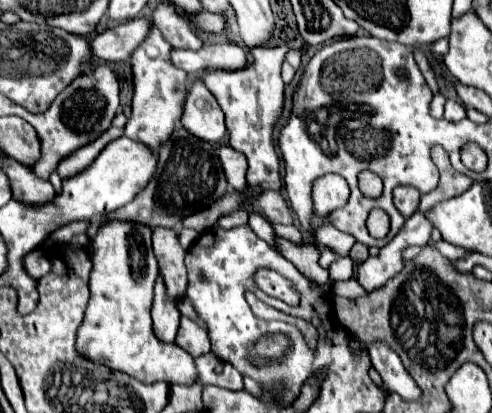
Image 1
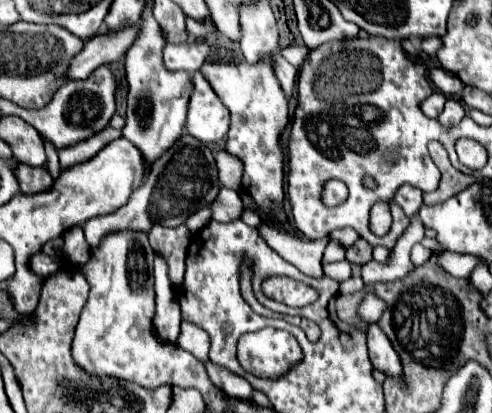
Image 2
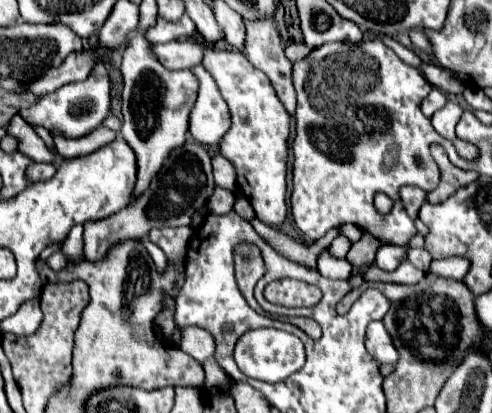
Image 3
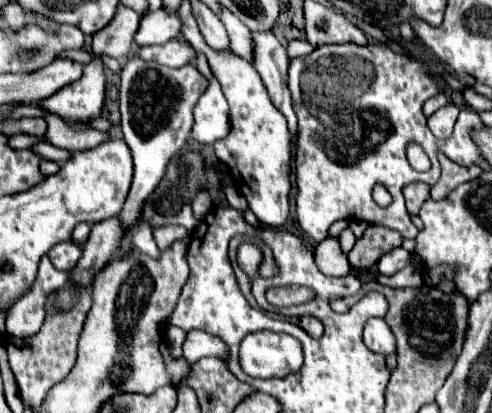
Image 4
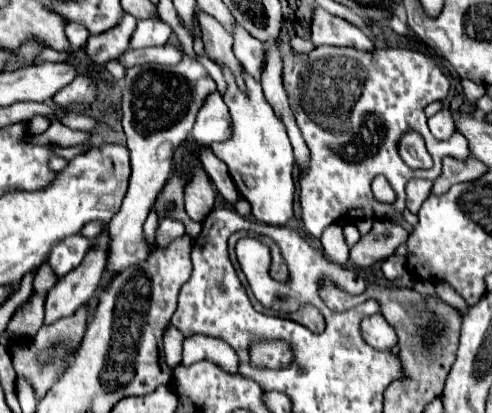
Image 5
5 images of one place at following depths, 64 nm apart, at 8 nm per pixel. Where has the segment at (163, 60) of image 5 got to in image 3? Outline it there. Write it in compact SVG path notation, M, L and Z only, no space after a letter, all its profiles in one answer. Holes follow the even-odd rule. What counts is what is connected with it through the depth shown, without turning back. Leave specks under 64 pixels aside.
M172 40L166 44L154 44L152 52L168 70L194 68L202 62L202 48L192 40Z

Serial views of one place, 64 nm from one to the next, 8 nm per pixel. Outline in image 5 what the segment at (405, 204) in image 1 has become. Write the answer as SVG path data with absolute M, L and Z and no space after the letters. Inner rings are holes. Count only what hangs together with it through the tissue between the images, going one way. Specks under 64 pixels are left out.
M410 180L406 186L406 208L416 214L422 206L422 202L428 198L428 194L432 192L432 182L430 180Z

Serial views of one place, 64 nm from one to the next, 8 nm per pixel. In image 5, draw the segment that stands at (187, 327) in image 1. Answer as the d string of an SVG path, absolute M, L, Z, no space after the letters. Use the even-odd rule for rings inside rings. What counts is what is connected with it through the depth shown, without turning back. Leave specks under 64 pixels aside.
M197 334L184 340L182 364L190 366L200 360L212 360L212 364L220 366L228 374L238 372L238 356L232 348L228 348L226 342Z

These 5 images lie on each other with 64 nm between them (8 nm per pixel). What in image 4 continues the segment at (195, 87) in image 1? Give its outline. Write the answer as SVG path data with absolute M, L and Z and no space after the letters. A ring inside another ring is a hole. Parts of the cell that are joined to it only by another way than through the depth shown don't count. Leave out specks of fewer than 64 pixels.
M197 52L196 68L210 80L208 90L200 96L194 108L192 138L200 144L214 144L230 132L230 114L226 98L220 90L218 80L212 76L204 54Z

